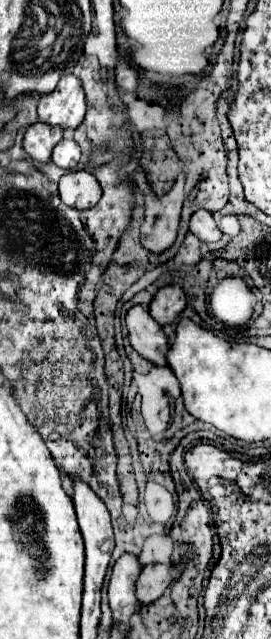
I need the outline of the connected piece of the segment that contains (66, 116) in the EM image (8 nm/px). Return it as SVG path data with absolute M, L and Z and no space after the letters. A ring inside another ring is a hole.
M65 74L51 94L39 100L39 122L75 130L85 118L85 92L73 74Z

